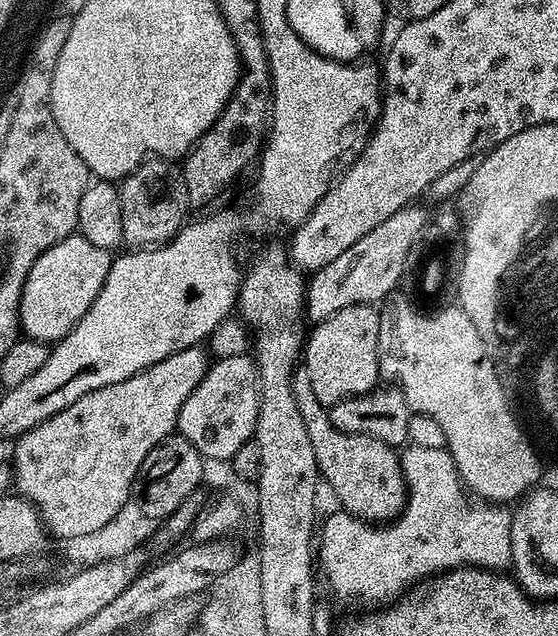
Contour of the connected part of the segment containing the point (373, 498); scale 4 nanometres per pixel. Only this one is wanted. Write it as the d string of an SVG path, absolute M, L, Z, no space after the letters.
M304 369L294 372L292 397L296 397L296 409L300 409L300 417L304 417L304 429L308 429L308 441L312 441L312 453L316 453L318 474L342 502L339 503L341 510L375 525L397 519L406 508L406 478L399 452L391 444L371 435L336 429L329 410L316 397L312 380Z

